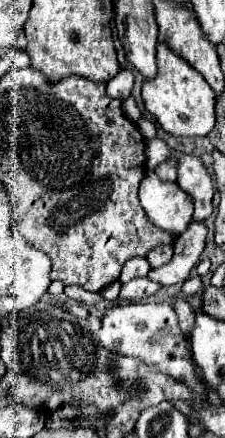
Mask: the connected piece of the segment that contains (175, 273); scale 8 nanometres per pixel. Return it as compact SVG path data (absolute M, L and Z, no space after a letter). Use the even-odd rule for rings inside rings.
M193 221L185 233L181 233L175 243L173 243L173 259L159 267L153 269L149 273L149 279L157 281L159 285L175 285L175 283L183 283L185 279L189 279L191 269L197 265L199 255L203 253L205 247L205 237L207 237L207 229L203 223Z

